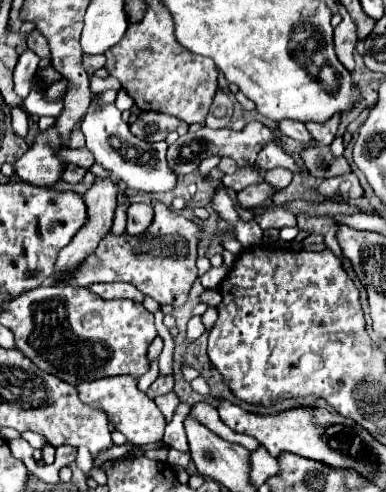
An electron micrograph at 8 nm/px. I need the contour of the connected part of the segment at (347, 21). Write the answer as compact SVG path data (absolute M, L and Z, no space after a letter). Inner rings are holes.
M336 2L338 6L338 12L342 16L342 22L334 28L334 46L336 46L336 56L340 58L340 62L352 72L354 70L354 58L352 58L352 52L354 52L354 46L356 46L356 24L354 20L350 18L348 10L344 8L342 2Z

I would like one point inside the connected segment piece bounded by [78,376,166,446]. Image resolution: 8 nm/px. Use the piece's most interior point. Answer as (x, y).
(134, 414)

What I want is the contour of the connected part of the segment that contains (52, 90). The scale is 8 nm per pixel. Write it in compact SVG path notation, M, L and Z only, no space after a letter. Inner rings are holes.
M60 78L58 82L54 82L54 84L50 84L50 86L46 88L46 94L44 94L44 98L46 98L46 100L50 100L50 102L64 100L64 96L66 96L68 88L70 88L70 82L68 82L66 78Z

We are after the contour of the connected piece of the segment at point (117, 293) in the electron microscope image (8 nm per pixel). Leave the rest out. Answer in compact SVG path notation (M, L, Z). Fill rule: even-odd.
M110 282L110 284L90 284L88 286L90 292L108 298L108 300L116 300L116 298L130 298L136 302L142 302L144 294L140 294L132 284L126 282Z

